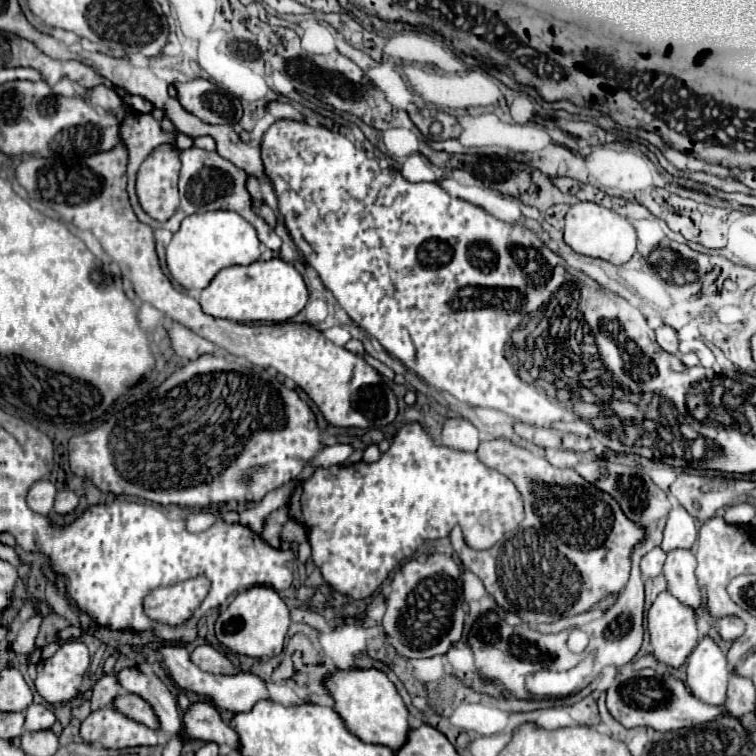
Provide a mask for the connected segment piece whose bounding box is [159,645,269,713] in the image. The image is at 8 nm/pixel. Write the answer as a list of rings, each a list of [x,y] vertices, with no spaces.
[[[163,645],[161,649],[163,661],[171,673],[171,677],[179,683],[181,689],[185,691],[195,691],[199,695],[205,695],[207,699],[211,699],[211,703],[215,703],[215,707],[219,709],[227,709],[233,713],[247,713],[253,709],[255,703],[269,699],[269,691],[267,685],[261,677],[253,675],[253,673],[237,673],[237,675],[213,675],[207,671],[201,671],[191,659],[189,659],[189,651],[183,645]]]

